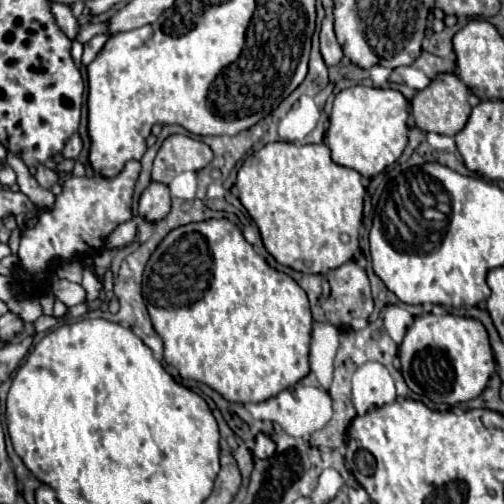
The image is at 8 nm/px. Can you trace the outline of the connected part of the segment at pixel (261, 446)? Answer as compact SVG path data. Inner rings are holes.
M257 434L255 448L253 448L253 456L263 460L267 456L273 456L273 452L275 452L275 442L269 436L265 436L265 434Z

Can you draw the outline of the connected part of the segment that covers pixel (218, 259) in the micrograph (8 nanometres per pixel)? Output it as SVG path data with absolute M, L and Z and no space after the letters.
M221 218L221 220L205 220L205 222L193 222L193 224L185 224L179 226L175 230L171 230L163 242L157 246L157 250L151 254L145 274L143 274L143 298L147 302L147 310L153 322L155 332L161 336L163 344L165 344L165 362L173 368L177 368L181 378L187 380L197 380L207 384L209 388L213 388L215 392L219 392L225 400L231 402L239 402L239 404L249 404L249 402L263 402L275 394L279 394L281 390L297 384L303 376L307 376L309 372L309 340L311 340L311 328L313 328L313 318L311 318L311 310L309 310L309 300L307 294L303 292L303 288L299 288L299 284L295 284L295 280L291 280L287 274L277 272L275 268L271 268L255 250L253 246L243 238L243 234L239 232L239 228L235 224L231 224L229 220Z

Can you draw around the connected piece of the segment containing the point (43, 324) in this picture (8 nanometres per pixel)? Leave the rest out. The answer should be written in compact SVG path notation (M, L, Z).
M39 316L35 322L33 322L33 326L35 326L35 332L45 332L45 330L49 330L49 328L53 328L55 324L61 324L63 320L57 320L57 318L53 318L53 316Z

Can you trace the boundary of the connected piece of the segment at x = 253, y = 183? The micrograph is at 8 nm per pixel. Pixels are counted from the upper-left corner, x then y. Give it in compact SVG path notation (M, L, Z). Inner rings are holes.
M271 142L261 150L245 158L243 166L237 172L237 190L239 200L257 224L265 250L283 266L289 266L297 272L319 274L339 268L351 260L359 248L359 228L363 220L363 196L365 186L361 174L339 166L331 160L331 150L325 144L305 144L295 146L291 142ZM341 234L349 234L351 242L343 244Z

